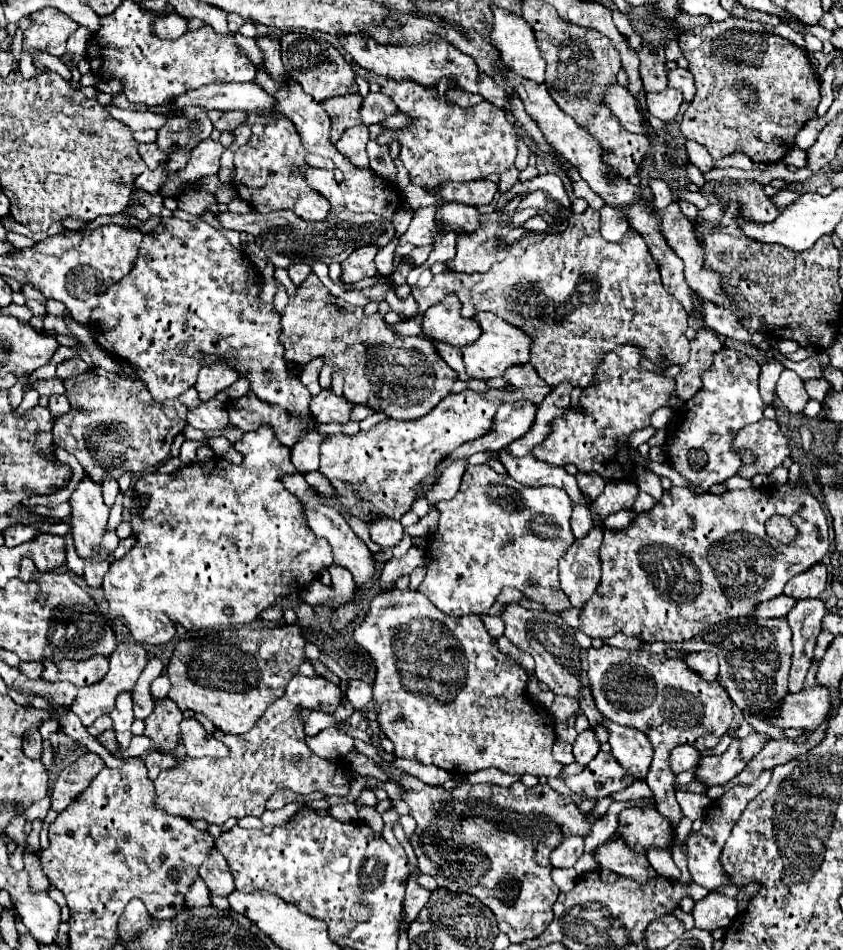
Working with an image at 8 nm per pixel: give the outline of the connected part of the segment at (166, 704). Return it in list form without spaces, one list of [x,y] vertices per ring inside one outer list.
[[[155,700],[155,710],[147,716],[145,736],[151,738],[153,746],[161,752],[173,752],[179,744],[179,722],[183,720],[183,712],[177,708],[173,700]]]

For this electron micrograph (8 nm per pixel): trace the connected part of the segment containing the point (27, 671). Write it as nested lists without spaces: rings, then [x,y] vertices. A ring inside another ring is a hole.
[[[21,662],[19,670],[21,670],[27,678],[31,678],[31,680],[39,680],[41,674],[43,674],[43,664],[41,664],[41,662]]]

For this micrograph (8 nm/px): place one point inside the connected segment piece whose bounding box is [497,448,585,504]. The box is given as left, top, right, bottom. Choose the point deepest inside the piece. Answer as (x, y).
(527, 470)

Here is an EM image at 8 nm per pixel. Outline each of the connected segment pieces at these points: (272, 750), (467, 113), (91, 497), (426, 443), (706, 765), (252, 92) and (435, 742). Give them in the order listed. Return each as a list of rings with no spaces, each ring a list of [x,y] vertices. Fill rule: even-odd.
[[[295,674],[283,694],[277,702],[273,702],[267,712],[261,716],[261,720],[253,726],[247,734],[227,734],[219,728],[215,728],[213,738],[223,742],[229,748],[229,754],[225,758],[191,758],[181,756],[177,758],[177,764],[165,772],[159,774],[155,780],[155,792],[157,792],[157,806],[173,816],[183,816],[189,820],[207,820],[209,824],[223,824],[227,818],[243,818],[243,816],[261,816],[265,810],[267,798],[277,789],[291,789],[297,794],[309,794],[309,792],[325,790],[325,760],[313,754],[305,744],[305,732],[303,732],[303,720],[301,712],[297,708],[307,710],[319,710],[325,714],[333,714],[335,708],[341,702],[341,690],[335,682],[321,678],[321,676],[301,676]]]
[[[387,80],[381,86],[381,92],[395,102],[397,112],[411,118],[409,126],[401,130],[385,128],[377,136],[381,146],[393,140],[401,144],[399,158],[410,174],[411,183],[424,189],[437,190],[443,180],[483,180],[489,174],[505,172],[513,164],[517,156],[517,132],[501,108],[485,100],[469,108],[459,108],[457,104],[449,104],[447,96],[439,94],[435,86],[433,90],[425,90],[425,86],[417,86],[417,82]]]
[[[89,474],[75,486],[71,498],[71,534],[79,556],[89,556],[93,560],[105,560],[107,552],[93,552],[93,546],[101,546],[105,536],[105,526],[109,520],[109,508],[103,504],[101,484],[93,482]]]
[[[513,388],[507,390],[489,390],[487,396],[475,394],[473,390],[463,390],[461,394],[449,394],[445,396],[427,416],[419,418],[419,420],[383,420],[381,424],[373,426],[369,432],[359,432],[355,436],[345,436],[345,434],[335,434],[329,440],[325,440],[321,444],[321,466],[319,472],[331,482],[335,496],[337,498],[321,498],[321,502],[325,502],[325,506],[333,506],[337,512],[349,512],[351,516],[363,520],[365,524],[371,522],[373,518],[381,518],[381,516],[389,516],[393,520],[399,520],[407,510],[411,510],[411,504],[421,498],[427,496],[427,492],[433,488],[433,484],[429,486],[421,486],[429,476],[437,474],[437,466],[441,466],[441,462],[463,442],[469,442],[473,438],[479,438],[483,434],[487,434],[491,430],[493,424],[493,416],[499,408],[499,396],[503,396],[505,392],[511,392]]]
[[[735,738],[727,752],[721,756],[705,756],[699,760],[699,766],[695,770],[695,780],[703,782],[707,788],[711,786],[725,786],[731,778],[743,772],[745,764],[741,762],[739,754],[739,738]]]
[[[253,82],[245,84],[209,84],[197,90],[189,90],[189,94],[181,94],[181,98],[173,98],[173,102],[165,102],[165,106],[173,106],[175,110],[183,110],[189,106],[201,106],[205,110],[271,110],[273,98],[265,90],[261,90]]]
[[[393,588],[389,592],[381,592],[379,596],[373,598],[365,622],[355,626],[353,640],[359,646],[363,646],[375,662],[377,676],[373,682],[373,698],[375,698],[373,702],[377,708],[377,722],[379,722],[381,732],[395,744],[395,756],[417,760],[419,764],[425,764],[425,766],[433,764],[451,774],[469,774],[469,772],[485,770],[485,768],[497,768],[505,774],[535,774],[535,776],[553,776],[555,778],[563,770],[563,766],[559,762],[555,762],[551,756],[551,748],[555,742],[555,728],[553,728],[555,722],[553,722],[551,714],[527,696],[525,688],[527,688],[529,676],[527,676],[525,668],[521,664],[517,664],[513,658],[499,652],[497,642],[489,636],[487,628],[483,626],[481,616],[467,614],[465,618],[453,618],[447,614],[441,614],[441,610],[437,610],[421,592]]]

